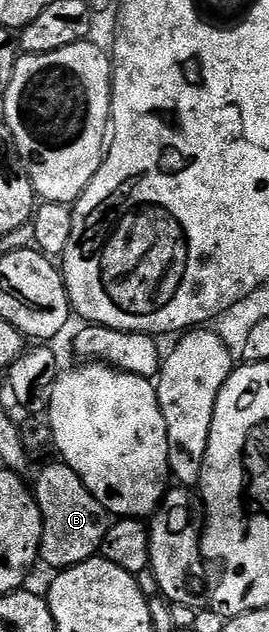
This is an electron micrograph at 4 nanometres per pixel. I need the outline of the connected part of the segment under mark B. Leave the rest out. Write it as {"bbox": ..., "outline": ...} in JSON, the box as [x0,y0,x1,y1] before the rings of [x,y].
{"bbox":[34,461,110,569],"outline":[[[62,461],[55,462],[41,469],[34,482],[34,494],[44,526],[40,538],[40,559],[46,565],[63,569],[93,558],[103,548],[110,519],[104,506],[94,498],[90,489],[86,489],[82,477]]]}

